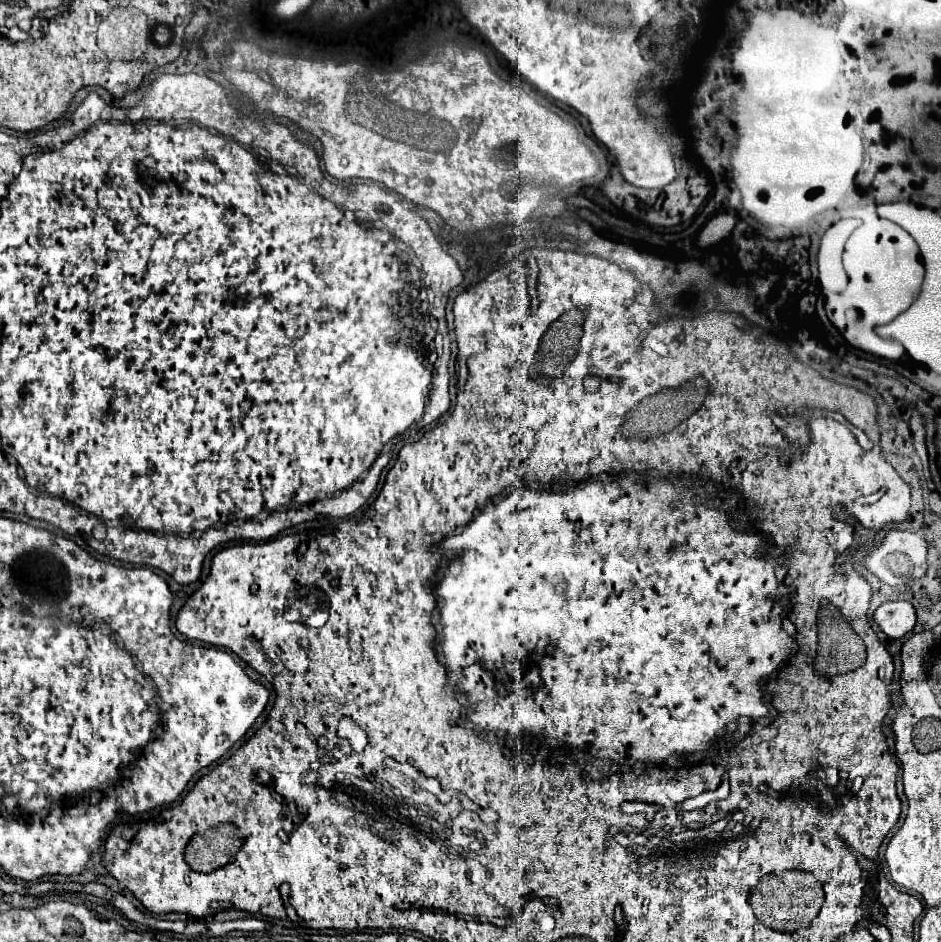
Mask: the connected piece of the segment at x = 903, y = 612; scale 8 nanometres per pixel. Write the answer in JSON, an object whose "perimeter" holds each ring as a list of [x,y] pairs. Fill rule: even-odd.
{"perimeter":[[[885,602],[875,610],[873,620],[889,638],[903,638],[915,626],[915,608],[911,602]]]}

